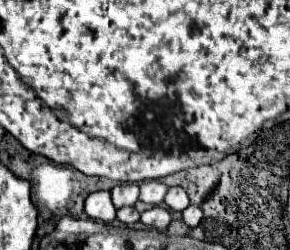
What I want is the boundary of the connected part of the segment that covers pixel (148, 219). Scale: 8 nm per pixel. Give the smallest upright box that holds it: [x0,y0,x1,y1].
[140,207,172,231]

